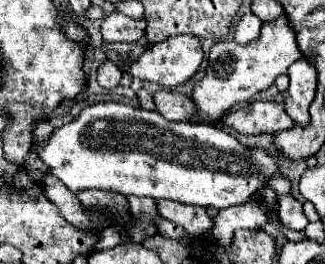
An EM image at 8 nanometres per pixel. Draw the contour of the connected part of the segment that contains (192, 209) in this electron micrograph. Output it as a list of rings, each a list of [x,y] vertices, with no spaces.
[[[158,200],[158,214],[182,226],[194,238],[204,236],[212,228],[212,218],[204,206],[184,206],[172,200]]]

